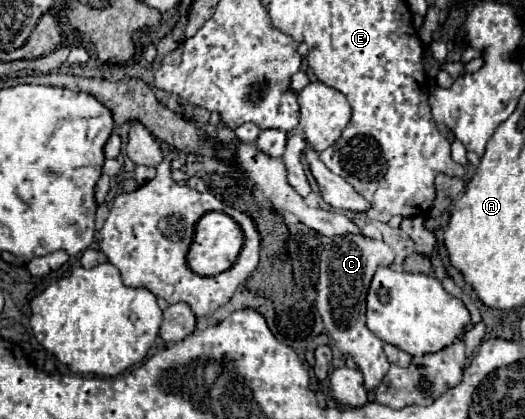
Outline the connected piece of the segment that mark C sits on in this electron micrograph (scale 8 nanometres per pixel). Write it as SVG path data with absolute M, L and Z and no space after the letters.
M360 234L336 236L332 238L320 254L320 282L316 308L322 314L324 328L328 330L334 346L352 356L358 368L364 374L366 392L374 392L380 386L380 380L386 376L390 362L384 356L384 342L374 336L366 326L366 292L370 280L378 266L390 266L394 260L394 250L376 238L366 238Z

